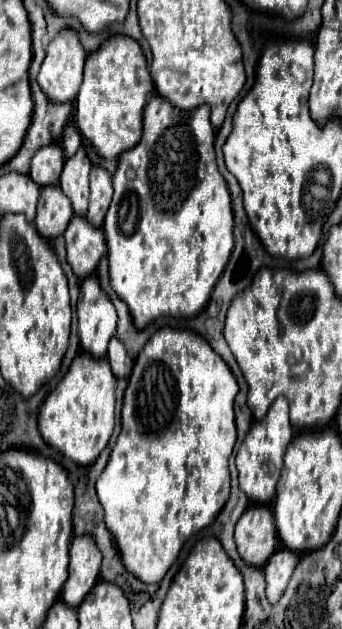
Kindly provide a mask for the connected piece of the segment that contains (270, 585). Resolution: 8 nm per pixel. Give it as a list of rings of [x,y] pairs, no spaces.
[[[280,548],[278,552],[274,552],[274,556],[264,566],[266,598],[270,604],[276,604],[280,600],[280,596],[284,594],[296,564],[298,564],[298,556],[286,548]]]

